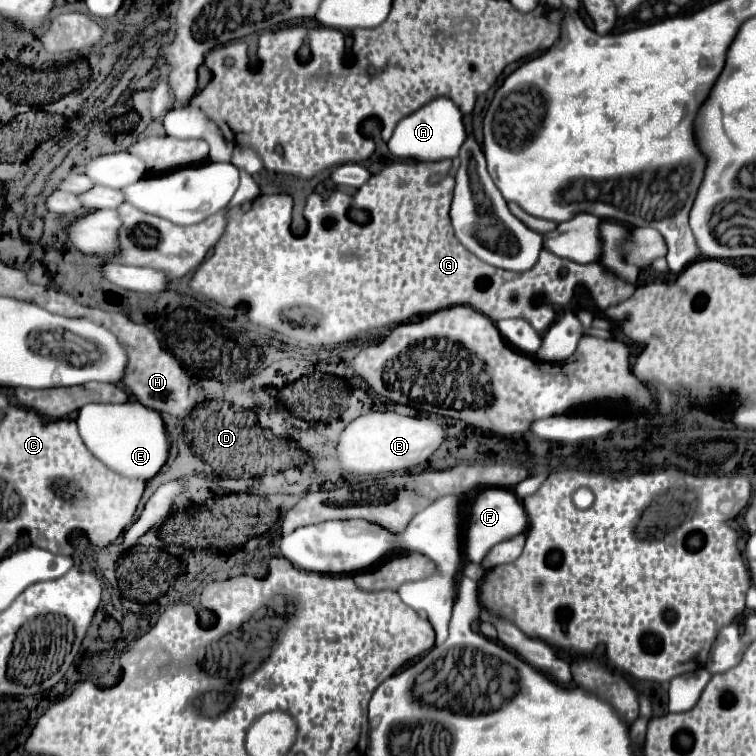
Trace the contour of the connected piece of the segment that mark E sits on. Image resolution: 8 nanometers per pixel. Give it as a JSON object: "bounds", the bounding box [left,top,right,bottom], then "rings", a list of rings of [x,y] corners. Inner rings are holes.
{"bounds":[77,403,167,481],"rings":[[[89,403],[77,417],[79,435],[87,449],[111,471],[123,477],[135,477],[149,481],[167,461],[167,437],[163,419],[157,411],[145,409],[141,403]]]}

